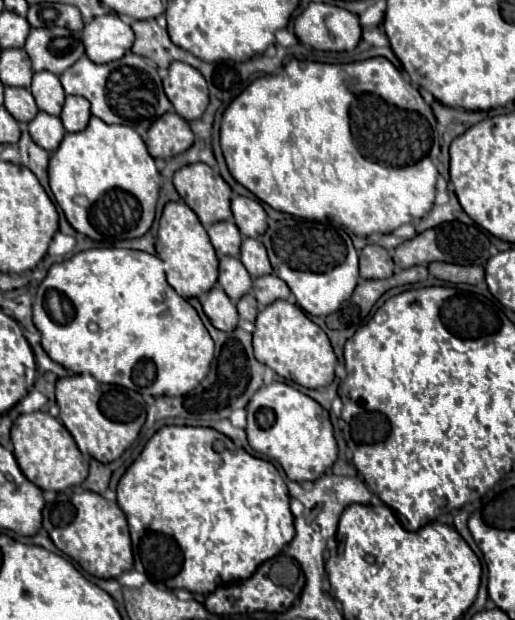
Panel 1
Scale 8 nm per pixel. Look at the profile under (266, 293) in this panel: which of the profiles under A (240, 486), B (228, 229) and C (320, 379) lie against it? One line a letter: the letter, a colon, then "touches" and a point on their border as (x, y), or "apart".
A: apart
B: apart
C: touches (277, 299)

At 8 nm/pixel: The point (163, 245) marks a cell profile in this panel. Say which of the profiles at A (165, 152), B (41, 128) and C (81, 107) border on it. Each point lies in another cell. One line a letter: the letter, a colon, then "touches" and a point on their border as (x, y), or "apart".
A: apart
B: apart
C: apart

